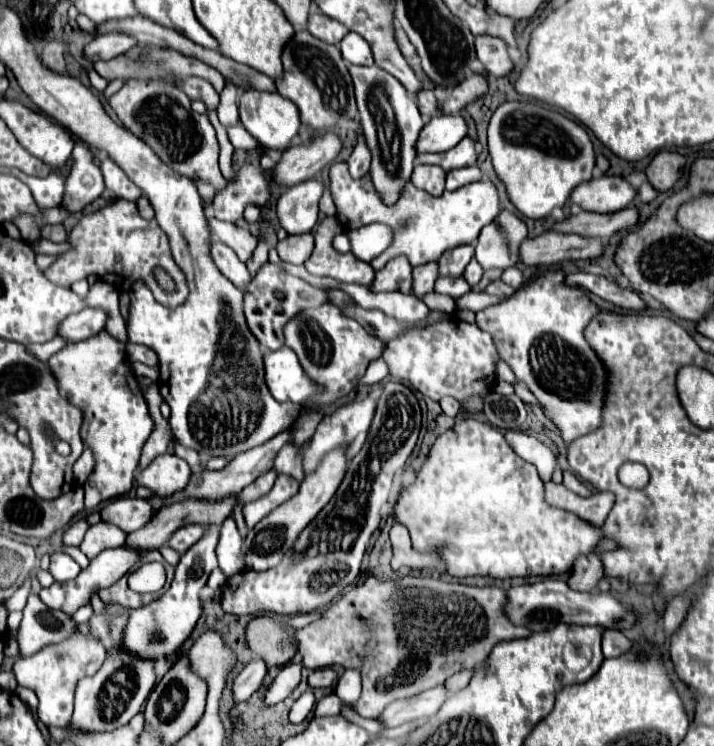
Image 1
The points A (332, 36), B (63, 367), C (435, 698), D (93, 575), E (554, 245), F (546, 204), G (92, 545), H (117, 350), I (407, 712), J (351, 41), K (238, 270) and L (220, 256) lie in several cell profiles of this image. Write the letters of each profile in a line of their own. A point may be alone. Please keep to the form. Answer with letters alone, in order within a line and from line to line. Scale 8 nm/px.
A
B H
C I
D
E
F
G
J
K L

